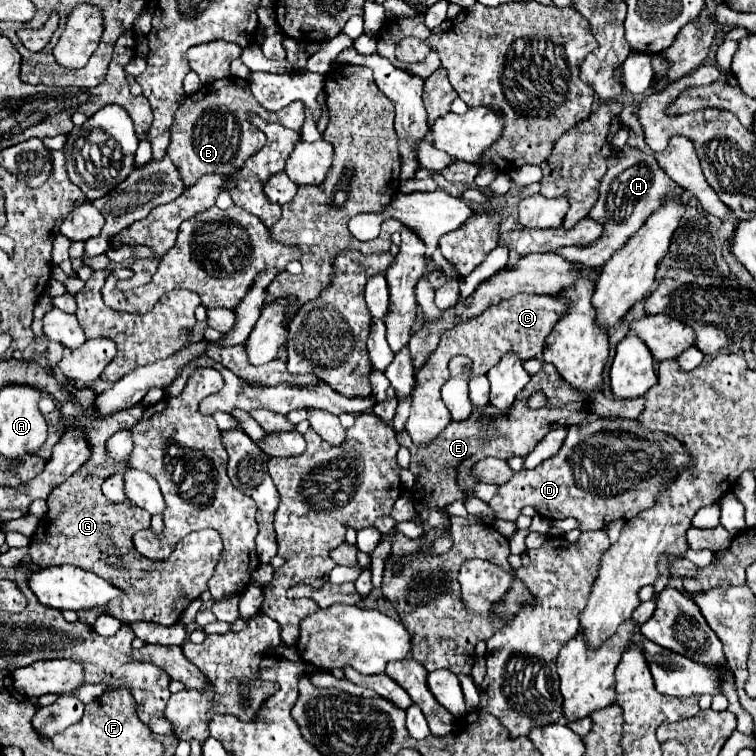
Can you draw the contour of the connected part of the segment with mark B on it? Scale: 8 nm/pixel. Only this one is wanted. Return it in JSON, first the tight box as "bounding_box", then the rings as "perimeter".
{"bounding_box":[168,76,305,188],"perimeter":[[[228,76],[228,78],[202,86],[196,94],[186,98],[182,108],[178,108],[178,112],[174,114],[174,124],[172,124],[172,140],[170,140],[168,158],[178,168],[184,188],[194,186],[198,178],[204,174],[224,174],[224,176],[234,174],[238,168],[242,168],[242,164],[254,152],[262,148],[262,144],[266,142],[266,136],[260,128],[248,122],[248,114],[256,114],[262,120],[278,122],[284,128],[290,128],[296,132],[302,132],[302,124],[305,121],[304,104],[298,100],[278,112],[264,110],[258,104],[258,100],[252,96],[246,80]]]}

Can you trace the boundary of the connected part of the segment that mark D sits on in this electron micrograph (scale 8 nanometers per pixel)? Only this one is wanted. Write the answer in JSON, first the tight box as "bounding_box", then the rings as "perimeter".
{"bounding_box":[488,420,690,532],"perimeter":[[[590,420],[568,430],[568,436],[556,456],[544,460],[534,470],[516,472],[498,488],[498,494],[488,502],[488,506],[496,512],[496,518],[502,520],[516,520],[522,506],[534,506],[540,516],[550,520],[576,518],[580,532],[604,530],[612,520],[630,520],[640,510],[646,510],[650,504],[654,504],[654,496],[658,496],[658,492],[688,464],[690,456],[686,456],[686,450],[680,448],[678,440],[672,440],[672,436],[662,432],[652,432],[638,424],[638,420]]]}

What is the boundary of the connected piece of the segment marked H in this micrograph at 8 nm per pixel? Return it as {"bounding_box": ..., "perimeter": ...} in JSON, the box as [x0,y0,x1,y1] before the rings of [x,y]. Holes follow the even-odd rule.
{"bounding_box":[554,146,684,268],"perimeter":[[[632,146],[614,148],[608,158],[608,172],[600,182],[598,202],[590,212],[590,218],[598,220],[604,226],[604,234],[594,244],[574,246],[574,248],[564,246],[554,250],[554,254],[562,256],[566,262],[574,264],[576,268],[602,268],[606,260],[618,248],[622,248],[622,244],[626,244],[626,240],[642,226],[642,220],[646,220],[646,216],[654,212],[654,208],[662,206],[662,196],[666,192],[682,194],[684,190],[678,184],[674,184],[674,180],[670,180],[666,172],[662,172],[654,156],[648,156]],[[616,180],[618,180],[618,188],[616,188]]]}

